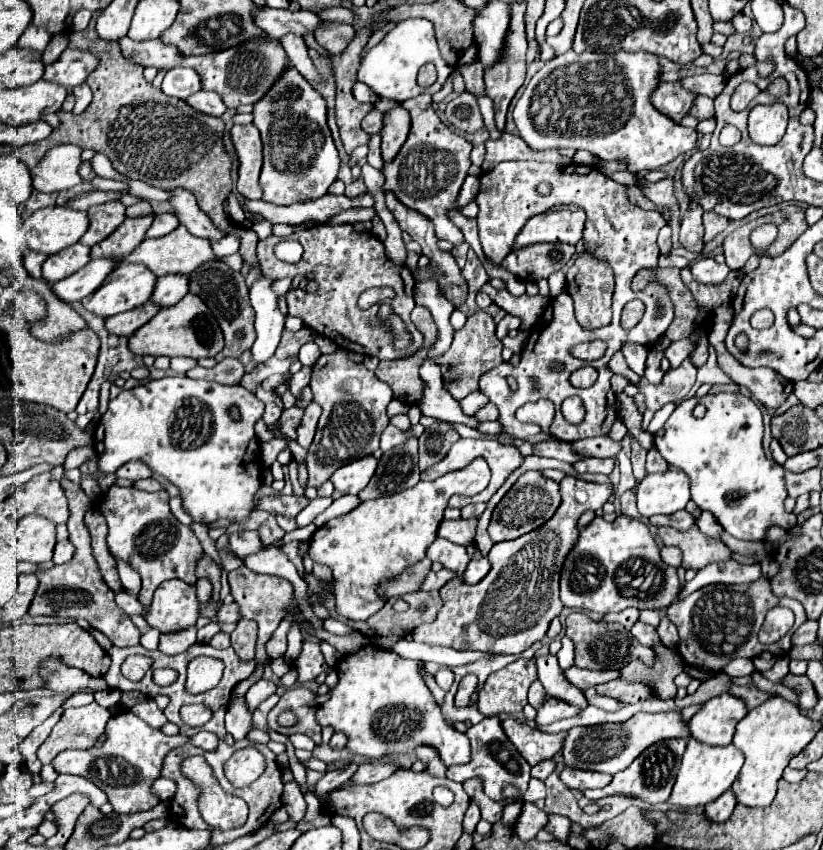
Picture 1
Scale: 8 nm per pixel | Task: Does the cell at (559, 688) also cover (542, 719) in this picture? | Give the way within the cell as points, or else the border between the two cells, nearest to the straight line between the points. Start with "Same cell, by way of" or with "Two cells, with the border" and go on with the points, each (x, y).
Two cells, with the border (547, 695), (557, 698), (561, 701), (566, 701), (566, 704), (571, 704), (572, 706), (575, 706), (576, 708), (578, 708), (579, 711)

